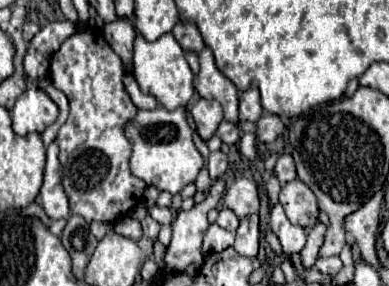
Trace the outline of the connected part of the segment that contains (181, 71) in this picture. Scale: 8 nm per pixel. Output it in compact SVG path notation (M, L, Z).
M166 33L160 39L148 43L144 41L140 35L136 35L134 39L134 54L132 75L136 77L140 89L152 97L158 99L158 103L166 109L176 109L180 105L186 105L188 99L194 93L194 85L192 85L192 71L184 59L184 53L180 49L180 45L176 43L176 39Z

